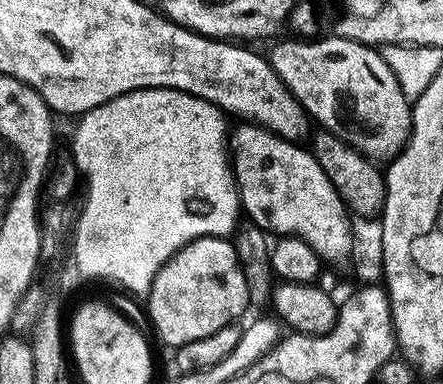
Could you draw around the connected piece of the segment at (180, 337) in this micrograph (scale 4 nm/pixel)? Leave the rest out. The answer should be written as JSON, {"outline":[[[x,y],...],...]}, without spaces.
{"outline":[[[195,237],[156,272],[146,294],[148,317],[156,333],[171,347],[206,339],[249,312],[246,279],[231,240]]]}

